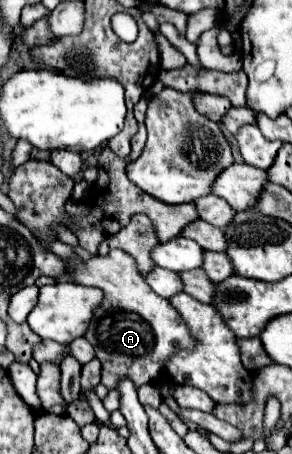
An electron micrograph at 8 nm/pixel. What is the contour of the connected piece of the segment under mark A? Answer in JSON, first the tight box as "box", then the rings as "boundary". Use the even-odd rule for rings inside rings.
{"box":[72,250,196,388],"boundary":[[[114,250],[108,256],[94,256],[90,262],[76,266],[72,280],[96,286],[104,292],[104,302],[94,312],[84,336],[94,346],[96,358],[102,364],[102,384],[106,388],[116,388],[120,378],[130,378],[136,388],[154,382],[160,384],[158,380],[166,376],[168,358],[196,344],[182,316],[172,308],[170,300],[158,296],[148,286],[130,254]]]}

